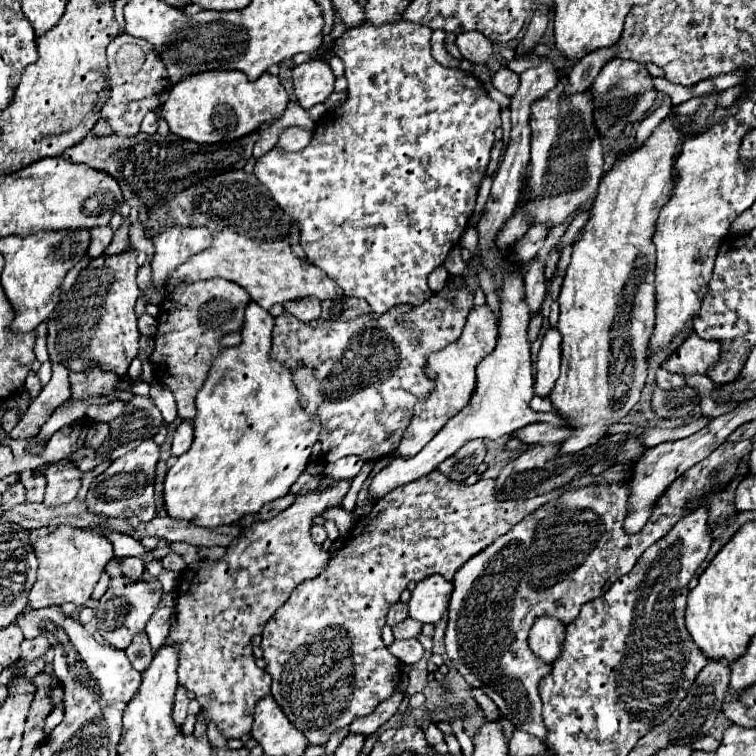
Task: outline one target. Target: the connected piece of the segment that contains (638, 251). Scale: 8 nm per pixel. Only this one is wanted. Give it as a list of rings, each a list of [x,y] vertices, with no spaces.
[[[672,106],[670,108],[670,114],[660,120],[660,124],[652,130],[650,138],[644,140],[640,146],[636,146],[636,140],[630,144],[628,152],[618,156],[616,162],[612,164],[612,168],[602,176],[600,180],[600,188],[598,188],[598,194],[596,194],[596,200],[594,204],[590,206],[590,218],[588,222],[584,224],[584,228],[580,230],[580,238],[572,244],[572,260],[566,268],[566,276],[564,276],[564,282],[562,282],[562,288],[560,288],[560,296],[558,296],[558,304],[560,304],[560,318],[558,318],[558,332],[562,334],[562,370],[560,370],[560,378],[556,380],[552,392],[550,392],[550,402],[558,408],[560,416],[564,418],[570,418],[568,420],[568,426],[576,428],[574,436],[570,436],[568,440],[562,442],[562,452],[570,454],[570,452],[576,452],[576,450],[582,450],[590,444],[596,444],[598,438],[606,436],[608,434],[608,428],[610,424],[614,422],[620,422],[628,412],[630,408],[640,400],[640,392],[644,388],[644,382],[646,382],[646,370],[648,370],[648,362],[646,362],[646,340],[650,340],[650,334],[654,330],[654,266],[656,266],[656,256],[654,256],[654,244],[652,244],[652,234],[654,234],[654,224],[656,224],[656,218],[658,218],[658,212],[662,208],[662,204],[666,204],[670,200],[670,194],[674,190],[674,162],[676,162],[676,150],[678,150],[678,144],[680,140],[684,138],[682,134],[682,116],[676,112],[678,106]]]

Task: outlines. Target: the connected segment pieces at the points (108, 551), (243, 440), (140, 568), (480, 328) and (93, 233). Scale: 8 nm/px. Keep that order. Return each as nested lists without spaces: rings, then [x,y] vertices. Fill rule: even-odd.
[[[56,526],[48,536],[34,542],[34,552],[38,558],[38,578],[30,590],[32,608],[60,606],[64,602],[82,606],[90,598],[94,584],[114,556],[108,538],[74,526]]]
[[[260,304],[246,306],[242,328],[242,344],[224,348],[222,356],[214,360],[210,374],[196,396],[198,414],[194,418],[194,442],[178,462],[168,470],[164,482],[166,512],[174,520],[186,520],[200,528],[216,528],[220,524],[234,524],[246,514],[258,512],[264,504],[290,492],[290,486],[306,470],[314,442],[318,440],[318,416],[304,412],[298,402],[292,374],[284,364],[270,360],[274,318]]]
[[[126,556],[126,558],[118,558],[116,560],[120,570],[130,576],[130,578],[142,578],[142,572],[144,572],[144,564],[140,558],[134,558],[134,556]]]
[[[476,306],[468,314],[462,336],[454,344],[446,346],[440,352],[434,352],[428,358],[426,374],[436,380],[436,388],[416,406],[414,420],[410,422],[410,428],[406,430],[406,436],[402,438],[396,454],[414,456],[418,450],[422,450],[432,440],[432,436],[440,432],[440,428],[446,424],[446,420],[450,420],[450,416],[466,408],[476,388],[476,366],[484,356],[488,356],[494,350],[496,338],[498,338],[498,326],[496,326],[496,318],[492,310],[488,306]]]
[[[106,226],[106,228],[92,228],[90,230],[90,248],[88,248],[86,258],[92,260],[94,256],[100,256],[108,248],[108,244],[112,240],[112,234],[114,232],[112,232],[110,226]]]

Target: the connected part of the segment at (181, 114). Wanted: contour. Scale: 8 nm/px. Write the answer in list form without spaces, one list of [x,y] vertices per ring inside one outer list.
[[[206,70],[172,84],[168,98],[160,108],[160,116],[168,122],[172,134],[202,144],[216,144],[246,136],[246,132],[258,130],[264,122],[272,122],[282,116],[286,104],[288,92],[280,84],[278,76],[266,72],[252,82],[238,70]]]

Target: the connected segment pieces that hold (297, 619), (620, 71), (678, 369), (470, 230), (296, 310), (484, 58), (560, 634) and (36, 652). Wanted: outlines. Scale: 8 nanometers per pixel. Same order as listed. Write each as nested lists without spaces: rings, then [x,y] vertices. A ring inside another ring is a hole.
[[[630,466],[608,468],[600,474],[582,476],[562,488],[548,494],[540,494],[526,500],[498,500],[494,494],[494,480],[480,478],[476,484],[466,486],[464,482],[454,482],[442,472],[434,470],[424,478],[396,488],[372,510],[366,520],[370,520],[362,532],[352,536],[344,548],[328,562],[326,572],[312,580],[304,580],[294,588],[286,604],[272,616],[262,632],[262,650],[266,660],[266,672],[272,676],[272,698],[278,702],[286,718],[306,736],[310,744],[326,744],[328,736],[340,728],[346,728],[354,718],[370,714],[380,702],[394,694],[402,678],[402,662],[394,658],[382,642],[382,628],[386,624],[386,614],[392,604],[400,600],[402,590],[408,582],[424,580],[432,574],[442,574],[452,580],[454,572],[482,548],[492,544],[496,538],[506,534],[520,520],[530,516],[542,504],[560,498],[564,492],[592,486],[592,484],[614,484],[624,482],[630,476]]]
[[[614,58],[604,64],[600,74],[596,76],[594,84],[594,118],[598,124],[598,132],[608,136],[608,140],[616,140],[618,134],[624,130],[626,122],[638,122],[646,112],[654,108],[654,86],[648,70],[642,64],[632,60]]]
[[[692,332],[684,344],[662,364],[662,368],[682,376],[706,374],[718,360],[720,344],[714,340],[702,340]]]
[[[468,226],[468,228],[466,228],[466,232],[464,232],[462,238],[460,238],[460,246],[468,248],[470,252],[476,250],[476,246],[478,246],[478,232],[476,232],[474,226]]]
[[[302,298],[302,300],[292,300],[282,304],[286,312],[294,314],[302,322],[312,322],[320,318],[320,300],[318,298]]]
[[[458,34],[456,36],[456,46],[462,52],[462,58],[474,62],[474,64],[488,64],[490,56],[492,56],[492,42],[478,34]]]
[[[550,618],[536,620],[528,636],[530,650],[542,662],[548,662],[548,664],[552,664],[560,656],[562,642],[564,642],[564,624],[558,624],[558,620],[550,620]]]
[[[38,636],[32,640],[24,640],[21,643],[20,658],[26,658],[26,660],[38,658],[48,650],[48,646],[50,644],[48,644],[48,640],[44,636]]]

